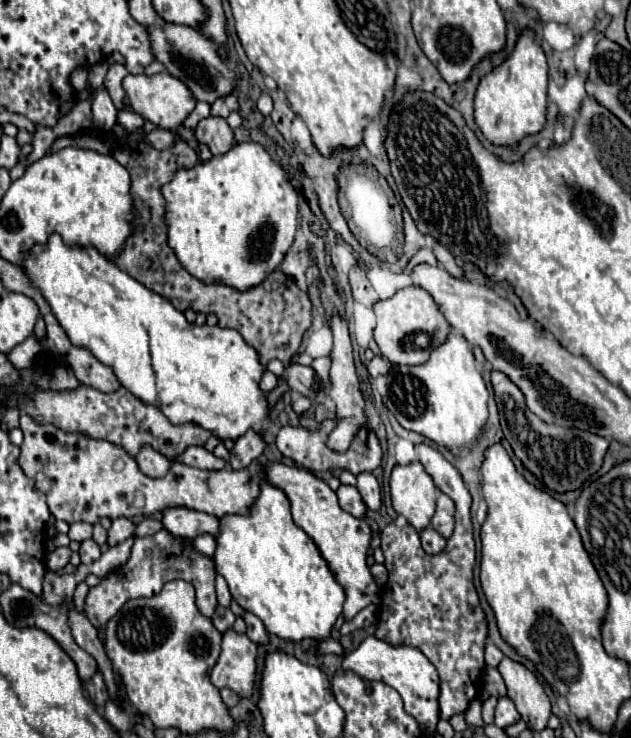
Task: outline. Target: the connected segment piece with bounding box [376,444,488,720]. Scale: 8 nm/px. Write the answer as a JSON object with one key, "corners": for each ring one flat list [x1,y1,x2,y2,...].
{"corners":[[416,446,418,460,426,468,426,472,432,476,434,484,454,500,456,504,456,528,452,536,448,538,448,546,440,554,426,554,420,546,418,532,406,524,404,528,398,528,396,524,388,524,382,530,382,552,386,556,386,570,388,570,388,584,382,592,382,604,380,604,380,620,376,628,376,638,384,640,392,646,412,646,420,648,420,652,436,666,440,676,440,718,450,720,454,714,462,714,468,704,478,696,480,692,480,678,484,664,484,646,488,638,488,624,484,610,480,608,480,598,474,588,474,564,476,564,476,546,474,546,474,534,472,534,472,520,470,520,470,492,462,482,460,472,432,446]]}

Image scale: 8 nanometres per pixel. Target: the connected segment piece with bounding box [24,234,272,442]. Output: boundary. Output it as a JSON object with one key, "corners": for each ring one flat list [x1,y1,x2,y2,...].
{"corners":[[52,234,46,246,34,246,34,256,24,262,26,274,50,302,54,316,76,346,86,346,100,362,114,368,120,384,146,404,158,406,172,424,200,424,216,438,238,440,248,430,264,436,264,424,270,418,270,402,260,388,264,366,256,350,244,344,240,332,220,326,190,324,186,316,172,308,168,300,132,280,126,272,106,260,96,248,70,248,58,234]]}

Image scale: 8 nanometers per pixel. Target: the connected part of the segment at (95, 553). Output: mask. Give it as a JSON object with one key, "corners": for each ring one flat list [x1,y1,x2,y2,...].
{"corners":[[84,540,82,542,82,548,80,548,80,558,82,558,82,564,90,564,94,560,100,558,100,548,94,540]]}

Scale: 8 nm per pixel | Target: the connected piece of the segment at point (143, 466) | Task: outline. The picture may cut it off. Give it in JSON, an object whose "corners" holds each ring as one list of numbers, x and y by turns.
{"corners":[[144,444,144,448,140,448,136,462,138,462,140,470,152,478,164,476,170,468,170,460,166,456,160,456,160,452,156,452,154,448,148,448,148,444]]}

